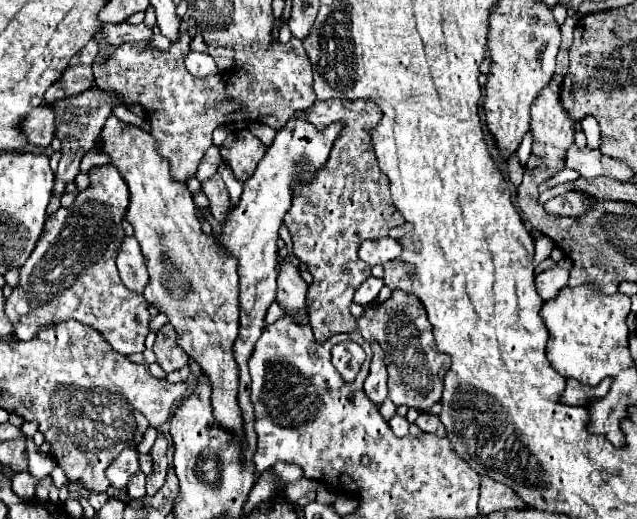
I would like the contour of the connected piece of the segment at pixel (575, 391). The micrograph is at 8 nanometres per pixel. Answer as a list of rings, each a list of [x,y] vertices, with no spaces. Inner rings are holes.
[[[567,378],[565,390],[561,394],[561,404],[573,404],[573,406],[585,406],[585,400],[595,400],[601,398],[609,390],[611,380],[603,380],[597,388],[583,386],[575,378]]]

